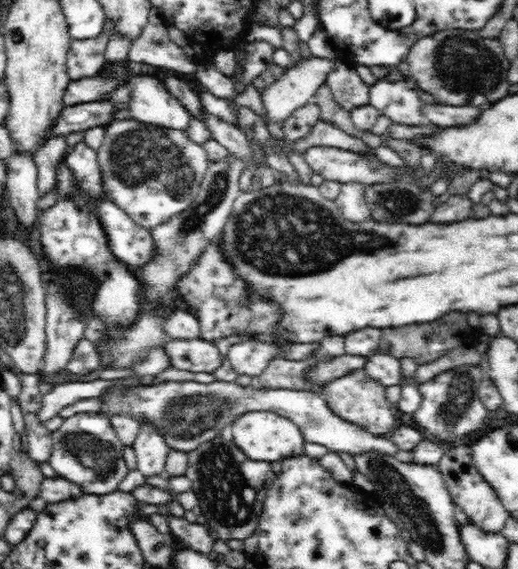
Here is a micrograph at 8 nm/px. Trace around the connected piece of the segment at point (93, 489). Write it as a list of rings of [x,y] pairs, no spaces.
[[[78,413],[71,418],[64,419],[64,423],[52,434],[54,442],[53,452],[48,463],[56,472],[56,477],[64,478],[79,487],[80,492],[97,495],[108,494],[117,490],[129,470],[123,458],[125,446],[122,445],[109,418],[100,413]]]

